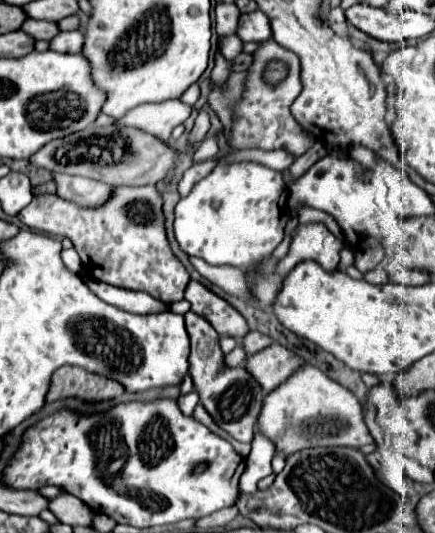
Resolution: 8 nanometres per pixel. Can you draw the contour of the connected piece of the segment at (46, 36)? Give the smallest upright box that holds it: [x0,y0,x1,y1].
[20,20,58,40]

